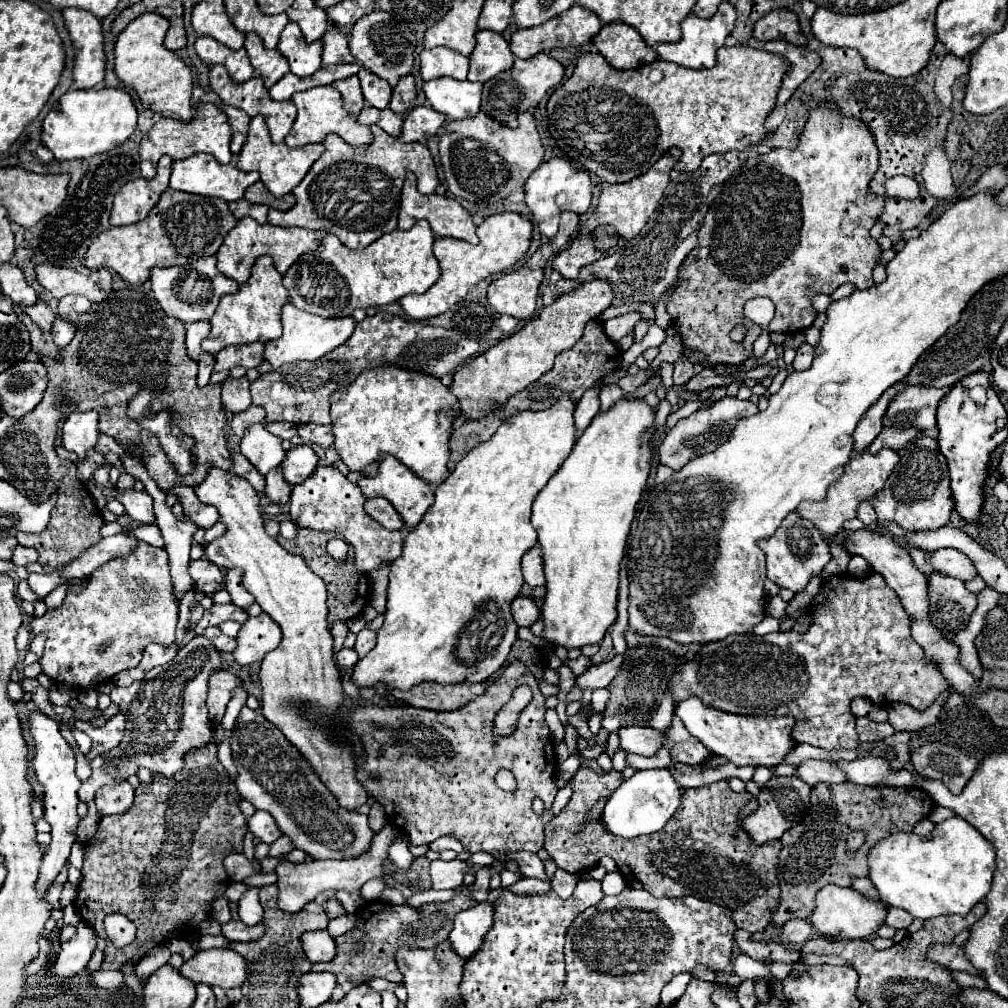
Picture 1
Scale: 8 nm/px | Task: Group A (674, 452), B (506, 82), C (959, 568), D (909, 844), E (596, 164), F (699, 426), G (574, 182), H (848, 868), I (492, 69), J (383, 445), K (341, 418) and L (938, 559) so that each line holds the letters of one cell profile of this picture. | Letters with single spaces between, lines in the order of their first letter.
A F
B
C L
D
E
G
H
I
J K

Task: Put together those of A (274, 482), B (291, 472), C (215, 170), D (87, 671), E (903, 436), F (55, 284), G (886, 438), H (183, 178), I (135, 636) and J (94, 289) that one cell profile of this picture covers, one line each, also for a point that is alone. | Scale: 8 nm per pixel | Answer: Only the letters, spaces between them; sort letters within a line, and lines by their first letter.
A
B
C H
D I
E G
F J

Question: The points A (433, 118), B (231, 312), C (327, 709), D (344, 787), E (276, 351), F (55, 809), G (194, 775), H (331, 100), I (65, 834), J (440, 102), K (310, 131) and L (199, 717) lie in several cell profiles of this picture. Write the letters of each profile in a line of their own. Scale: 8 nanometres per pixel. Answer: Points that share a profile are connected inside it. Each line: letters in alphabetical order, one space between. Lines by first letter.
A
B
C D
E
F I
G
H K
J
L

